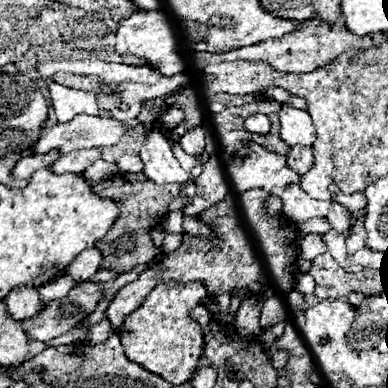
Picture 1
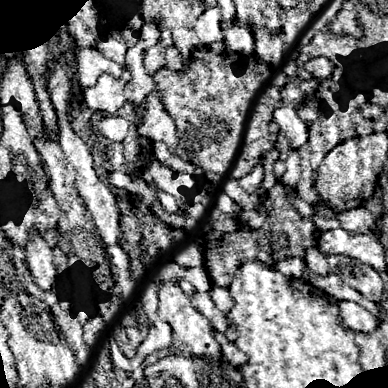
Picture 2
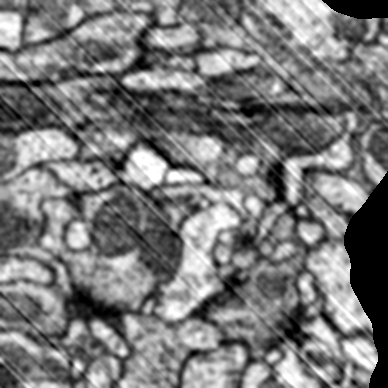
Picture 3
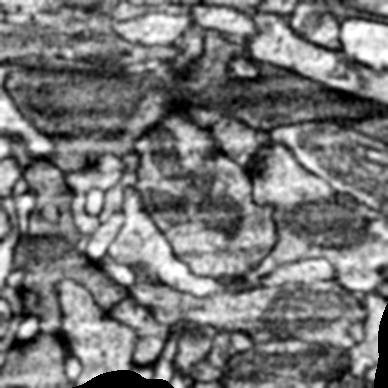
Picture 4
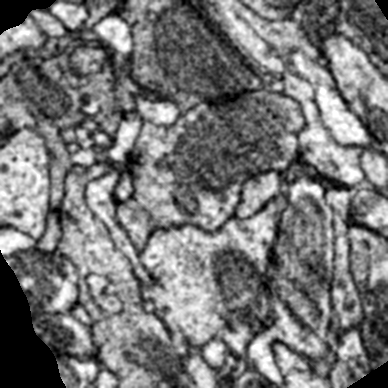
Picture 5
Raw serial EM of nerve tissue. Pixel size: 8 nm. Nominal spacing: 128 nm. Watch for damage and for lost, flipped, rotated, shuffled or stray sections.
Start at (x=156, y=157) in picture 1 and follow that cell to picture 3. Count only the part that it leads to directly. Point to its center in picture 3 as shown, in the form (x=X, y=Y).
(x=194, y=281)

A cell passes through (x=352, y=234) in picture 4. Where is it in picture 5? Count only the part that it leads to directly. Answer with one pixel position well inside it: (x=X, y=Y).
(x=206, y=284)

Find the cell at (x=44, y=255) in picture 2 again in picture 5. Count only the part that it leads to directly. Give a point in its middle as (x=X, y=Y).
(x=373, y=164)

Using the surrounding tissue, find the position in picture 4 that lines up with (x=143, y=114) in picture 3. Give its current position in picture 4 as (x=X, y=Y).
(x=214, y=96)

